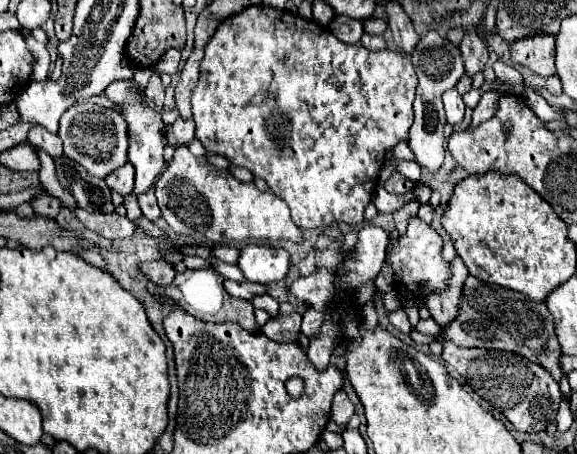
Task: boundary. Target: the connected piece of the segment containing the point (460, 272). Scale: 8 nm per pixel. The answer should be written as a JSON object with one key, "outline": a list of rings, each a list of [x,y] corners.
{"outline":[[[456,256],[450,262],[450,278],[448,278],[446,290],[442,290],[442,294],[430,294],[426,298],[426,308],[430,316],[436,320],[436,324],[444,326],[450,320],[454,320],[460,306],[460,296],[462,296],[466,276],[468,276],[468,270],[464,262]]]}

